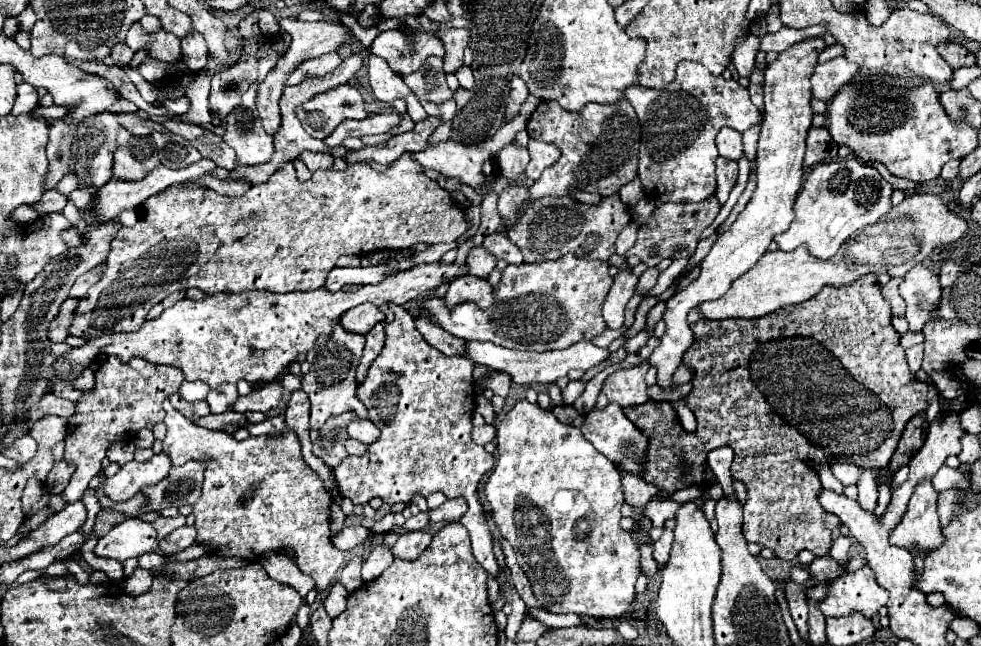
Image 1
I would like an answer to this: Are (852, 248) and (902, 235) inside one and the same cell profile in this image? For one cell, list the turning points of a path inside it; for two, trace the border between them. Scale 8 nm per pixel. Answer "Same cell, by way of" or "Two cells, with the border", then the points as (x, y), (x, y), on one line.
Same cell, by way of (876, 246)

